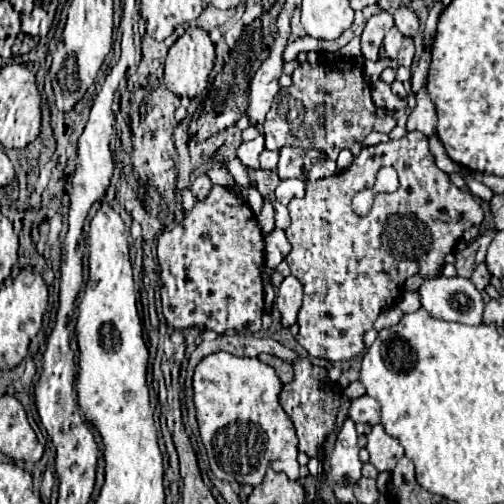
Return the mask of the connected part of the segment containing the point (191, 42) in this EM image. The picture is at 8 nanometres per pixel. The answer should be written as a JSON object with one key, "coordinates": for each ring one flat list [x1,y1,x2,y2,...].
{"coordinates":[[198,26,186,28,186,32,168,50,166,66,164,66,166,88,172,90,176,96,188,96,188,98,198,96,206,88,212,64,214,64,214,44,208,32,204,32]]}

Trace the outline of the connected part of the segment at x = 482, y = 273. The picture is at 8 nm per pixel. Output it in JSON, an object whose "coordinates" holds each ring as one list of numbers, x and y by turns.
{"coordinates":[[484,262,476,266,476,270,474,270,474,274,472,274,470,280,472,280,472,284,474,284,478,290,484,290,484,288,490,284,490,272,488,272,488,268,486,268]]}

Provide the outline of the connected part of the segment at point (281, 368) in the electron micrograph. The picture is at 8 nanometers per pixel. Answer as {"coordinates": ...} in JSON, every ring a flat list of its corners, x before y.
{"coordinates":[[260,354,258,356,262,362,266,362,268,366,272,366,274,370,276,370,276,374,278,374,278,378,282,380,282,384,288,384,290,380,292,380,292,376,294,376,294,372,292,372,292,366,288,364,288,362,284,362,284,360,280,360,280,358,276,358,276,356,270,356,270,354]]}

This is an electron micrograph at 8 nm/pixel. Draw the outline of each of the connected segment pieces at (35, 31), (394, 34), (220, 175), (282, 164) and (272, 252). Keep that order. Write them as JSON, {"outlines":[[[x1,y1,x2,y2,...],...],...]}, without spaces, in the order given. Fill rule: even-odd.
{"outlines":[[[35,6,30,16,21,17,21,32,30,36,44,37,48,34,52,21,41,6]],[[396,26,386,34,386,38,384,38,384,56,386,58,396,58,398,50,402,46,402,38,404,36,400,34,400,30]],[[208,168,206,170,206,176,212,180,212,184,222,184,222,186,234,186,234,180,230,176,228,170,222,170,222,168]],[[282,148,278,160,278,176,286,178,306,178,320,180,336,172,336,162,332,162,324,152,314,148]],[[274,228,270,234,266,234,266,266,270,270,274,270,288,254,290,254,290,242,282,230]]]}

